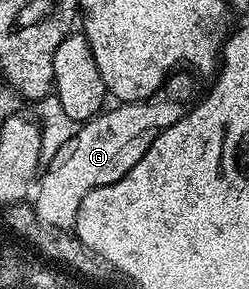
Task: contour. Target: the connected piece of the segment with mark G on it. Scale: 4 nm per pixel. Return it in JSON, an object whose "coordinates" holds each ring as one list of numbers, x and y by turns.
{"coordinates":[[161,94,149,100,138,100,132,104,119,102,114,106,116,108,108,107,91,120,82,121,75,129,75,136,69,138,61,150,57,150,52,160,46,161,45,171,37,180,33,207,36,218,47,228,74,229,77,210,81,210,85,194,125,178,125,174,129,174,129,170,133,170,133,166,145,158,145,150,149,150,160,132,169,130,169,126,173,126,189,111,181,98]]}

